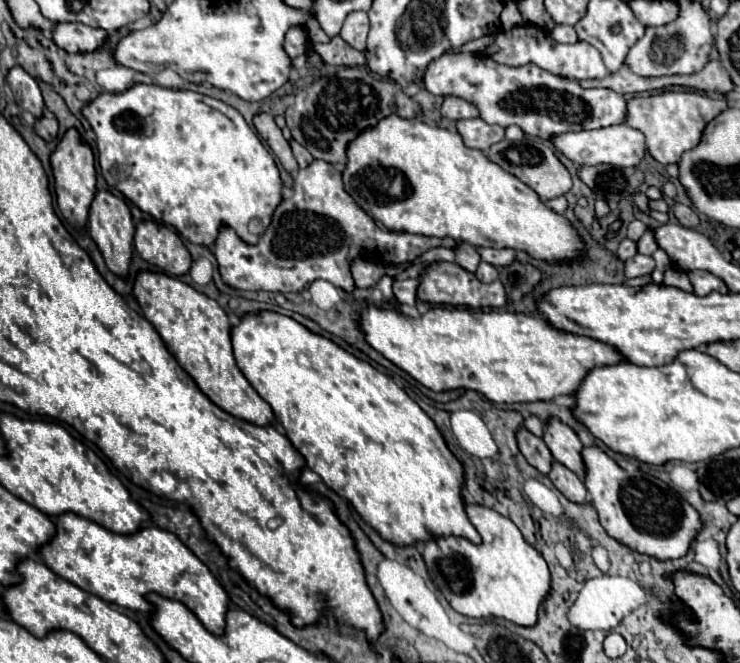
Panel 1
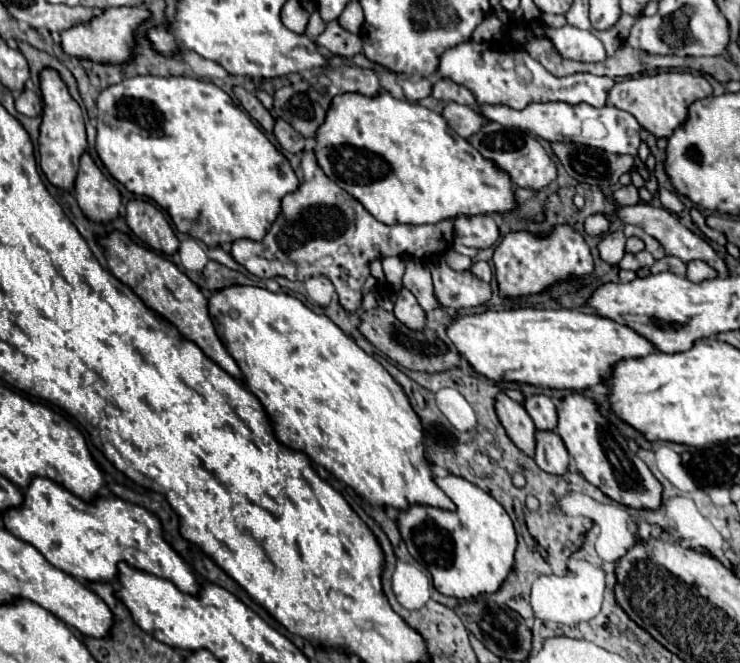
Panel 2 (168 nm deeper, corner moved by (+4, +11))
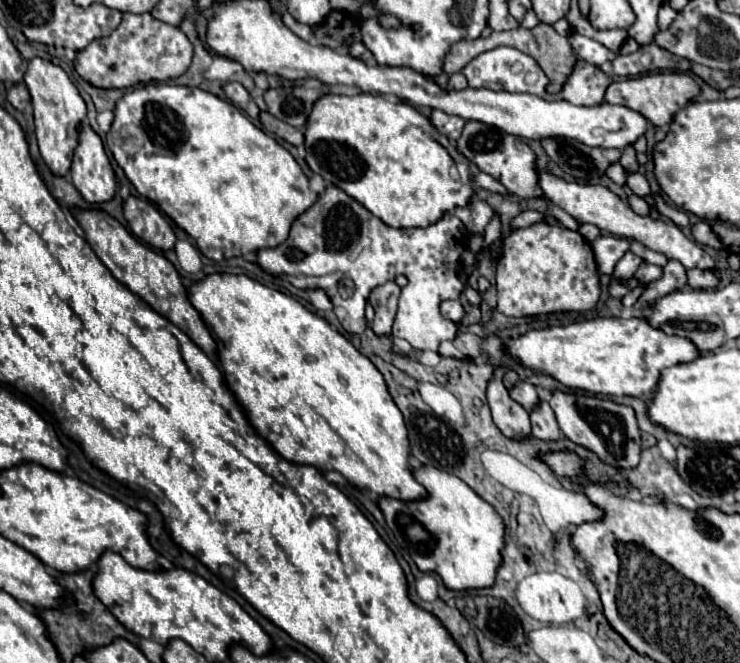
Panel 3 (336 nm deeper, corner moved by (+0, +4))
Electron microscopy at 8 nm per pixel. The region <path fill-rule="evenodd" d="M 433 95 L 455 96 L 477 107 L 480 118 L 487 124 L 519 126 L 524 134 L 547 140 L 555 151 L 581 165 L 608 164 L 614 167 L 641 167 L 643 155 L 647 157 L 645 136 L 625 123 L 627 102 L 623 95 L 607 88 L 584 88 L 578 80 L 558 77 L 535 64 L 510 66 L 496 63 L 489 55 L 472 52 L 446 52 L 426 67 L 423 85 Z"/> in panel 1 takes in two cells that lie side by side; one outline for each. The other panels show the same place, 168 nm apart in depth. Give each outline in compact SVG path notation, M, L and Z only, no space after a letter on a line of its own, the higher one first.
M446 52L426 67L423 85L433 95L455 96L469 101L477 107L480 118L487 124L519 126L524 134L548 140L552 135L567 131L596 130L623 123L626 118L627 102L623 95L607 88L584 88L578 80L558 77L535 64L510 66L496 63L489 55L472 52Z
M625 122L596 130L567 131L564 134L552 135L547 142L555 151L560 151L578 166L608 164L624 168L641 167L639 161L643 159L643 155L647 157L645 136Z

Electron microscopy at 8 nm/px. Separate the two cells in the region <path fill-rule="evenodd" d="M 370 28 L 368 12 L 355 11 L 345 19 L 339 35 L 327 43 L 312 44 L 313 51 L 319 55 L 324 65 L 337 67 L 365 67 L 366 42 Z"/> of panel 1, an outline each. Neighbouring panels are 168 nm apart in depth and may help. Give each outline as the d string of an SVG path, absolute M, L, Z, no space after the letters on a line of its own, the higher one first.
M355 11L347 15L340 29L339 36L351 47L364 51L366 49L369 28L368 12Z
M339 35L330 38L330 41L327 43L315 43L311 46L313 51L319 55L320 62L323 65L333 68L366 66L364 51L351 47Z

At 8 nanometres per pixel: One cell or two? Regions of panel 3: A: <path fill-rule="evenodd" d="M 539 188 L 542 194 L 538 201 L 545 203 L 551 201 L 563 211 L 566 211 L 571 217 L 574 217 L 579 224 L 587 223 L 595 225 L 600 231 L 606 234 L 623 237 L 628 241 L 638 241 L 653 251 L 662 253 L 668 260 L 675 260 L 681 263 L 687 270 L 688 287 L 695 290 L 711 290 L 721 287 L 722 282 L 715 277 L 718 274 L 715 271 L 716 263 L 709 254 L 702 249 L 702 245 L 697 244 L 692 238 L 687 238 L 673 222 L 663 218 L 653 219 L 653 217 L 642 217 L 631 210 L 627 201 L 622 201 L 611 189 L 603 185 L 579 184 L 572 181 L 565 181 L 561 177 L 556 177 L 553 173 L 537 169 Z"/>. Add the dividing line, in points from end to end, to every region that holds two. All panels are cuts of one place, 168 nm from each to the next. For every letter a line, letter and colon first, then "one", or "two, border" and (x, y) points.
A: two, border (687, 270), (695, 266), (714, 270)

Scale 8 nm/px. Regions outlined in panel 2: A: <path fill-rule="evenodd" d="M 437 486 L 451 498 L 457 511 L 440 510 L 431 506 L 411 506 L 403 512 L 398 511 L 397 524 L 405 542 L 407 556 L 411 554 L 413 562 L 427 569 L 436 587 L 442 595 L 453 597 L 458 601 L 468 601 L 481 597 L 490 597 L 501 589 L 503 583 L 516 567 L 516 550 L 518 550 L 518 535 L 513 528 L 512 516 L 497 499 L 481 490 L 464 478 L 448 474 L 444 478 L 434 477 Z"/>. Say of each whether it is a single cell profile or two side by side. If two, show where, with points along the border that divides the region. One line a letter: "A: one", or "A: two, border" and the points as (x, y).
A: one

